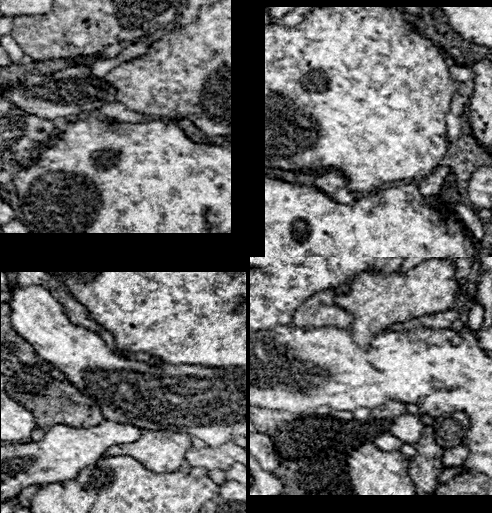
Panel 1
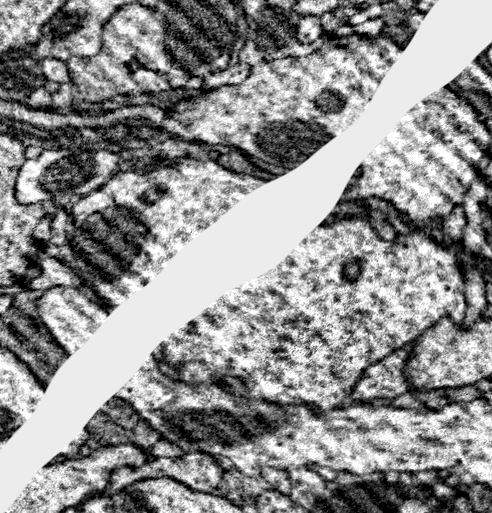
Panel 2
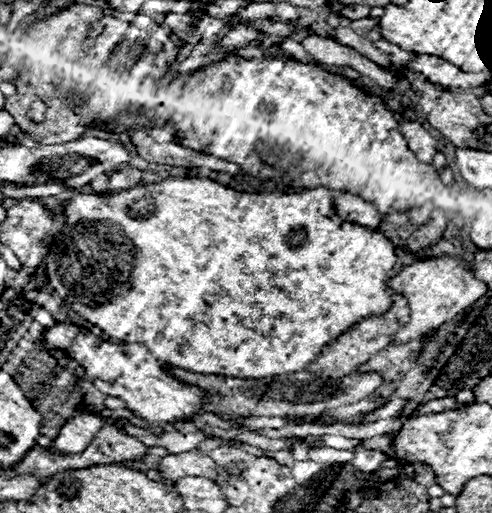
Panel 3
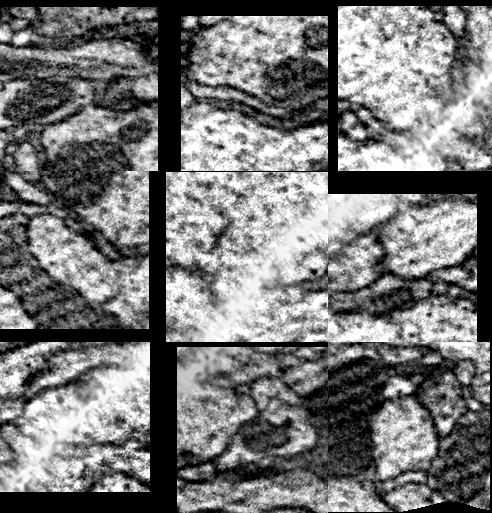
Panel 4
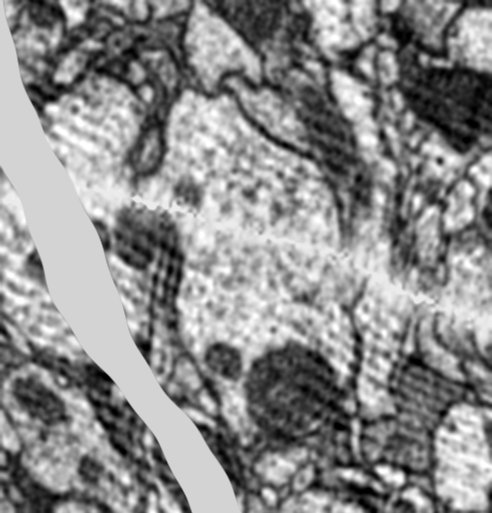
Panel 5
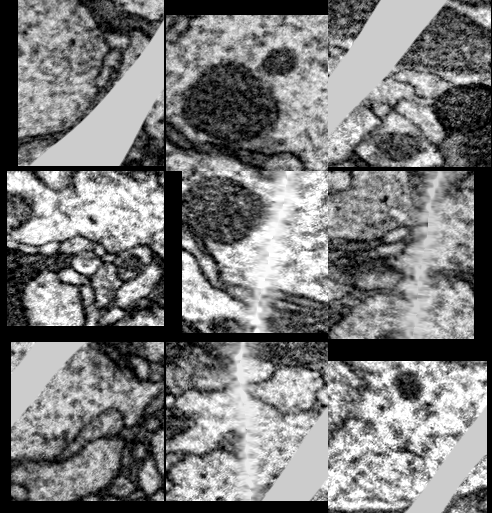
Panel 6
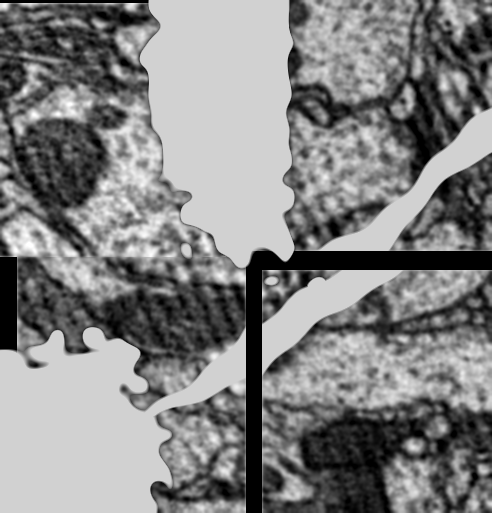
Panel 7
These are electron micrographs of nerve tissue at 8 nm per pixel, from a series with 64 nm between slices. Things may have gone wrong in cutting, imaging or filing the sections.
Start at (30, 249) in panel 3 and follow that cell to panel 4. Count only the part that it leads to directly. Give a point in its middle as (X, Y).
(28, 163)

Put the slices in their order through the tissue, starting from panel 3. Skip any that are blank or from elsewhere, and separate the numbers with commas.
3, 5, 4, 2, 7, 1, 6

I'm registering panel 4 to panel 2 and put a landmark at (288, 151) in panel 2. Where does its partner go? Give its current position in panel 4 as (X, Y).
(286, 93)

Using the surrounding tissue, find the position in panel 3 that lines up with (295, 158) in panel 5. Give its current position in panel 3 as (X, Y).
(299, 355)

